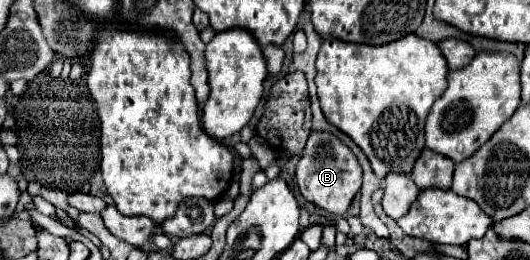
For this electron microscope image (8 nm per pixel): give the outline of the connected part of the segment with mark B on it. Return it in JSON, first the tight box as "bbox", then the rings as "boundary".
{"bbox":[297,131,363,215],"boundary":[[[311,131],[309,141],[297,163],[297,185],[307,201],[327,209],[329,213],[341,215],[347,211],[351,199],[361,189],[361,177],[363,177],[363,169],[357,157],[351,153],[347,145],[339,141],[339,137],[335,137],[335,133]]]}

